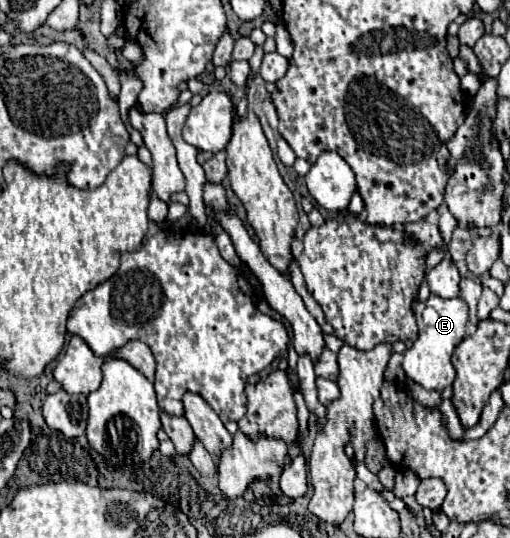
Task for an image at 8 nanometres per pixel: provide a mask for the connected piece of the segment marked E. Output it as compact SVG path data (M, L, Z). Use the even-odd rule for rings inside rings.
M430 295L426 301L418 301L415 307L415 318L418 321L418 339L414 345L404 353L404 373L408 379L416 381L424 389L438 389L452 385L456 371L450 363L454 347L466 337L466 321L468 321L468 305L462 297L442 299Z

